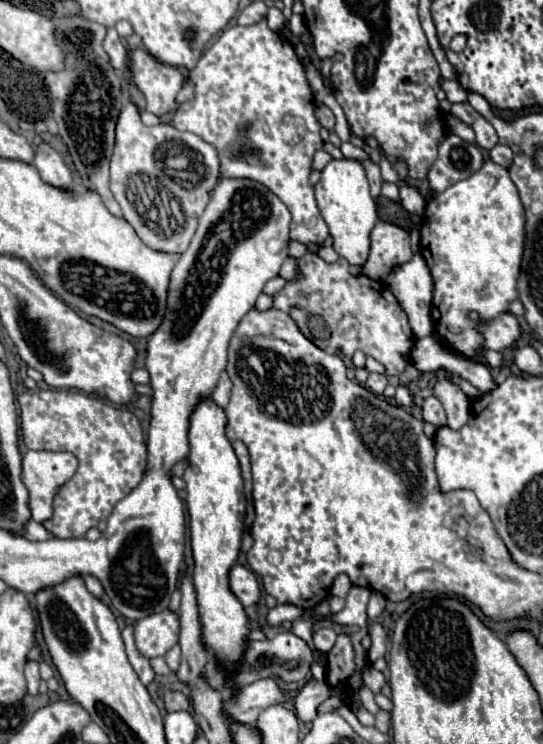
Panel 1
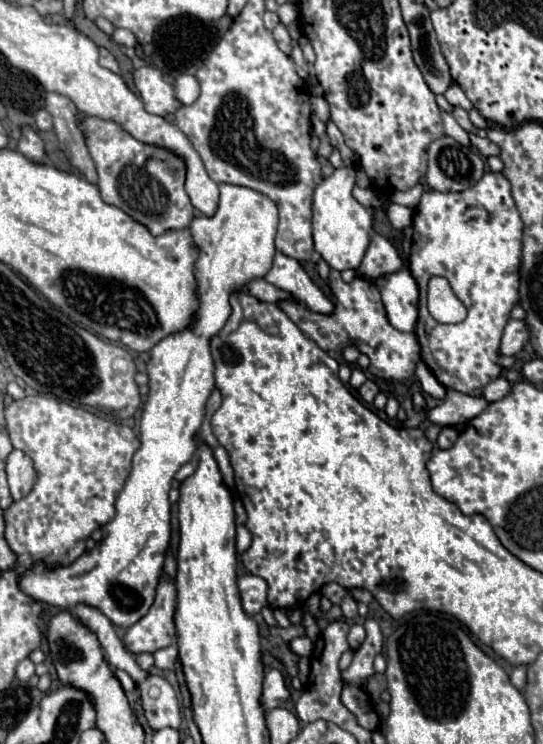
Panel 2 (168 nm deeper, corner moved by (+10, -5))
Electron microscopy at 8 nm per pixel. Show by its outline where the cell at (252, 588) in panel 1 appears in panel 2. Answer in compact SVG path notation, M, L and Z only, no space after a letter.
M244 573L238 577L238 591L240 591L240 599L242 599L242 607L248 615L258 613L264 605L268 605L266 601L266 589L268 585L264 583L264 579Z

